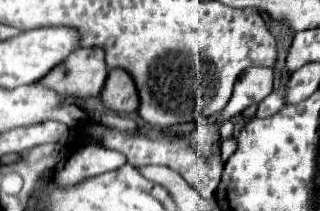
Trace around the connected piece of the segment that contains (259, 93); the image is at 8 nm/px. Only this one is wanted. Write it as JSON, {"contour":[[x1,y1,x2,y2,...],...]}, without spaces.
{"contour":[[252,66,248,70,244,70,244,74,240,76,240,80,234,86,234,94,232,94,230,102,222,110,220,120,228,120,228,118,240,114,242,110,246,110,250,104,262,102,272,92,272,80,274,80,272,68]]}

